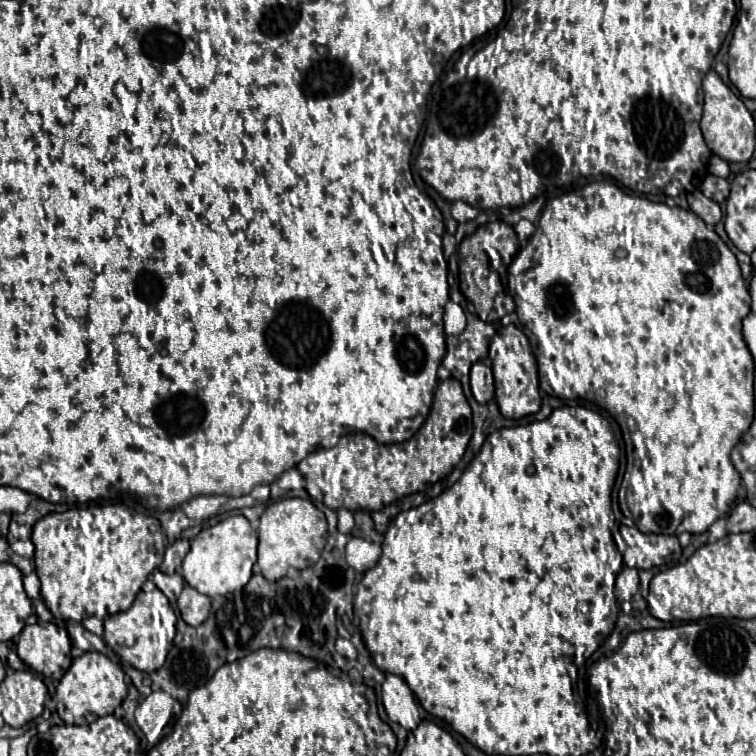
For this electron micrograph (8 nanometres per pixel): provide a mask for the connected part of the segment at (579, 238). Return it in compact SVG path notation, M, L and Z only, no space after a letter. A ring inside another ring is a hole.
M596 181L584 185L578 191L554 197L546 203L536 223L536 233L512 261L508 273L514 277L516 285L514 303L520 327L526 333L536 355L540 389L546 395L563 400L592 401L613 418L616 415L624 415L630 433L636 439L642 439L644 449L636 449L634 469L626 497L636 527L642 533L704 533L718 517L722 517L728 511L730 503L736 499L740 475L730 461L730 451L738 443L738 439L748 431L754 417L754 365L752 355L742 337L742 319L750 313L750 293L748 287L744 287L746 283L742 279L738 261L734 253L728 249L728 245L692 211L668 207L664 203L654 203L644 197L632 197L610 181Z

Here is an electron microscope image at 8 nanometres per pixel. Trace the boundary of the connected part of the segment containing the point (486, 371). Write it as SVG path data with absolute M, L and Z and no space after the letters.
M482 361L474 363L470 369L470 385L478 403L488 403L494 397L494 377L492 369Z

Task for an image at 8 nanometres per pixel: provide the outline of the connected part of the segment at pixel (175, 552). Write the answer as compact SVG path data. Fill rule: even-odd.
M176 539L176 541L166 549L166 555L164 555L164 561L162 561L162 565L160 565L160 571L162 571L162 573L168 573L168 575L178 573L180 567L182 567L184 557L186 557L186 553L188 553L188 549L190 549L190 541L188 541L188 539Z

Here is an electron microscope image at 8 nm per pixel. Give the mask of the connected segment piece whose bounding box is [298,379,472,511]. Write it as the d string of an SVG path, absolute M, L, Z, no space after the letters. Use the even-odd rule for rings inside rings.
M446 379L446 381L440 381L436 391L434 391L434 405L432 405L428 419L424 421L420 431L412 439L408 439L406 443L384 445L384 443L378 443L374 437L364 435L364 433L344 435L336 447L318 449L318 451L312 451L308 457L304 457L298 463L298 471L306 479L309 479L309 483L306 484L306 491L311 499L324 502L326 507L330 507L330 509L346 507L350 511L358 511L358 509L378 511L378 509L394 503L396 499L406 497L406 495L416 493L416 491L422 491L424 487L450 475L452 467L458 465L458 461L462 459L470 437L472 437L472 410L466 397L464 397L462 385L456 379Z

